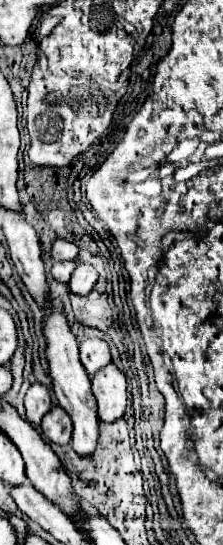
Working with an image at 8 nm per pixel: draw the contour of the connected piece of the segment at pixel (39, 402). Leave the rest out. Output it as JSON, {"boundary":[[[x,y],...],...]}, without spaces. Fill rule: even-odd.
{"boundary":[[[32,382],[24,398],[24,408],[26,408],[26,420],[30,424],[40,424],[44,414],[52,410],[50,390],[40,382]]]}

